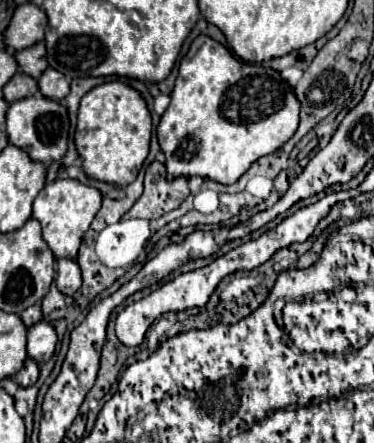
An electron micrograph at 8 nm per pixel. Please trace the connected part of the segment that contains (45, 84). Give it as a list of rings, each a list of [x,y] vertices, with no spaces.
[[[47,68],[47,70],[41,74],[41,78],[39,78],[39,90],[41,90],[41,94],[47,96],[47,98],[63,100],[63,98],[69,94],[71,86],[69,86],[69,82],[65,80],[65,76],[59,74],[59,70]]]

